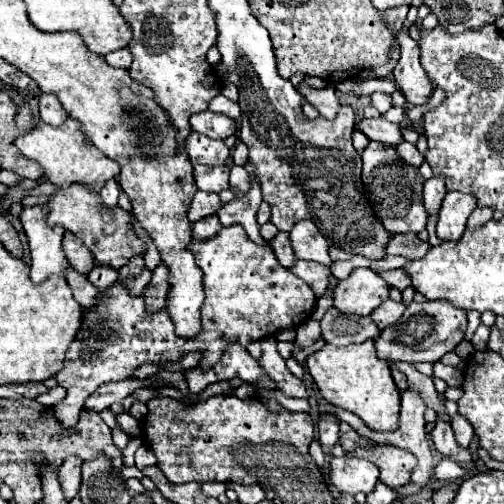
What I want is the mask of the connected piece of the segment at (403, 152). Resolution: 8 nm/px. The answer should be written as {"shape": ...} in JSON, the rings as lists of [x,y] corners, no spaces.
{"shape":[[[402,142],[402,144],[398,144],[398,146],[396,146],[396,152],[398,152],[398,156],[400,156],[406,164],[420,166],[420,164],[424,162],[424,158],[422,158],[420,152],[416,150],[416,146],[410,144],[410,142]]]}

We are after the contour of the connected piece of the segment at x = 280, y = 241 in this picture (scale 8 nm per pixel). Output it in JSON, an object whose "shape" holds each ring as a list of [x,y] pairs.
{"shape":[[[278,232],[272,240],[270,240],[270,248],[272,252],[276,254],[276,258],[280,260],[280,264],[284,268],[290,268],[294,262],[296,262],[296,256],[290,248],[290,242],[288,242],[288,234],[286,232]]]}

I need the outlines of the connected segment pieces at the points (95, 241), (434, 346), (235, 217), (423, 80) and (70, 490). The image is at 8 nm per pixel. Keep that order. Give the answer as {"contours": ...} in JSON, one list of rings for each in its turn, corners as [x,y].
{"contours":[[[[72,184],[68,188],[64,188],[64,190],[58,190],[42,206],[48,210],[48,214],[46,214],[48,226],[62,226],[62,228],[70,230],[76,238],[80,238],[86,244],[86,248],[94,254],[94,260],[98,264],[108,264],[108,266],[118,270],[132,256],[144,254],[146,246],[136,236],[136,232],[132,230],[130,214],[124,212],[122,208],[114,208],[114,210],[104,208],[102,202],[100,202],[100,196],[94,194],[94,192],[88,192],[86,186]]],[[[426,300],[422,304],[412,302],[406,306],[406,312],[396,322],[396,326],[390,326],[380,332],[376,338],[376,350],[378,358],[386,362],[438,362],[446,352],[452,352],[462,340],[466,332],[466,312],[464,308],[456,308],[454,304],[448,304],[448,300]]],[[[248,161],[244,168],[250,174],[252,183],[250,184],[250,190],[246,194],[242,194],[240,198],[228,202],[228,204],[222,204],[220,206],[220,212],[218,218],[222,222],[222,226],[232,226],[232,224],[240,224],[244,228],[248,228],[248,234],[250,238],[258,244],[258,246],[266,246],[268,242],[260,238],[260,234],[256,234],[256,212],[258,212],[262,199],[262,192],[260,192],[260,184],[256,182],[256,172],[253,165]]],[[[406,28],[398,32],[398,44],[400,44],[400,60],[396,62],[392,72],[398,82],[398,88],[402,90],[402,94],[410,104],[414,106],[426,104],[432,94],[432,84],[424,74],[424,68],[420,66],[420,48],[416,40],[410,38]]],[[[68,456],[68,460],[64,460],[58,470],[60,484],[68,500],[72,500],[80,490],[80,470],[82,470],[82,460],[76,456]]]]}

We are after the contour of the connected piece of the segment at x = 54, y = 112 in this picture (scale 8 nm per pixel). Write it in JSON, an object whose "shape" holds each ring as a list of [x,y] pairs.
{"shape":[[[42,94],[40,104],[38,104],[38,114],[40,120],[44,120],[50,126],[60,126],[64,120],[68,120],[68,112],[64,112],[64,106],[54,94]]]}

